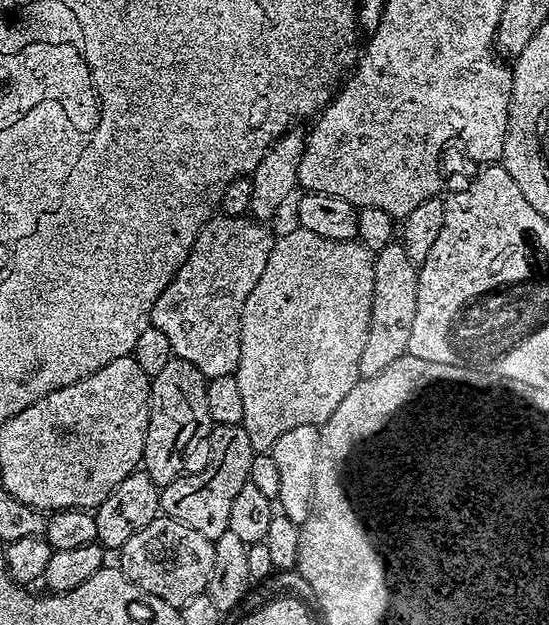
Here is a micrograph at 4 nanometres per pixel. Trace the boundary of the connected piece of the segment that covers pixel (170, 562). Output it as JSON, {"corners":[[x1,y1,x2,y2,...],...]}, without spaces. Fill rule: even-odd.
{"corners":[[160,517,125,541,125,545,117,552,117,567,130,583,145,593,161,597,161,601,181,608,185,601,189,601,189,597,206,592,209,573,213,573,214,552,214,542,189,529,189,525]]}

